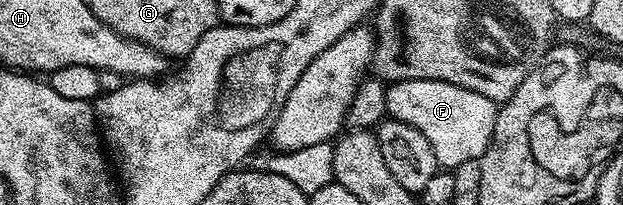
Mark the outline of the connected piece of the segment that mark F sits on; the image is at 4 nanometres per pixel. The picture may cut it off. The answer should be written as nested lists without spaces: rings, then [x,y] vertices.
[[[408,79],[395,81],[386,91],[386,111],[393,120],[408,123],[408,127],[416,127],[428,143],[432,143],[432,151],[436,155],[439,166],[443,170],[453,171],[460,163],[477,161],[489,147],[494,124],[498,118],[499,106],[492,99],[480,95],[471,89],[456,87],[452,83],[433,81],[432,79]]]

